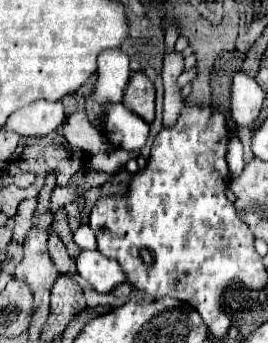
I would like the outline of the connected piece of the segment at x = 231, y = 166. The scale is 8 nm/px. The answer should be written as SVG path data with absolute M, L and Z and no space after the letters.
M236 134L230 136L230 142L228 142L228 152L226 152L226 162L228 162L228 172L230 172L230 178L236 178L240 176L242 168L244 168L244 158L242 158L244 150L242 150L242 144L238 140Z

